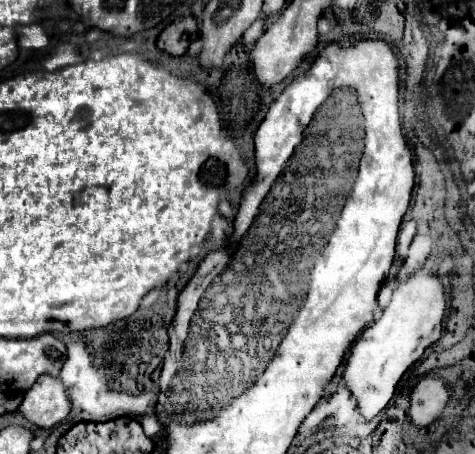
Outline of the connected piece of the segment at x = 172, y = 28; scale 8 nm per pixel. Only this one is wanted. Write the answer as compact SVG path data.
M178 16L158 36L158 48L172 56L186 54L192 40L198 38L198 22L194 16Z

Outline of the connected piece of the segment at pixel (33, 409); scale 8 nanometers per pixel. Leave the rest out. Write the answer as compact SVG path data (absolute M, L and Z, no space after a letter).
M40 376L40 380L26 392L18 410L32 424L50 428L70 414L70 406L72 402L64 382L54 376Z

